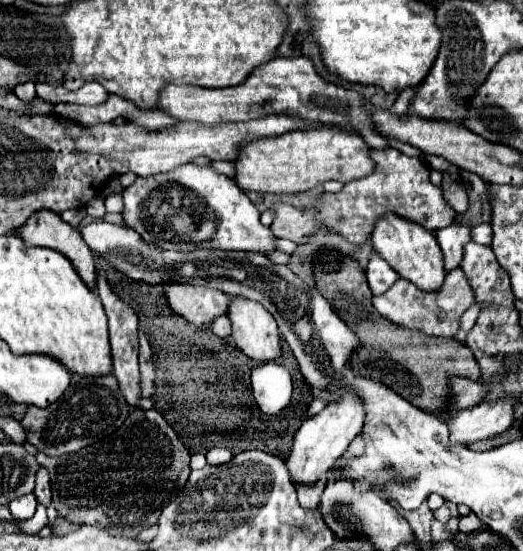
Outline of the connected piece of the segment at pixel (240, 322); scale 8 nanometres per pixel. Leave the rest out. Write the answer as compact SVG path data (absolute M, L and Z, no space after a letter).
M231 297L227 315L233 327L231 339L245 355L255 361L271 361L281 355L277 321L261 303Z

